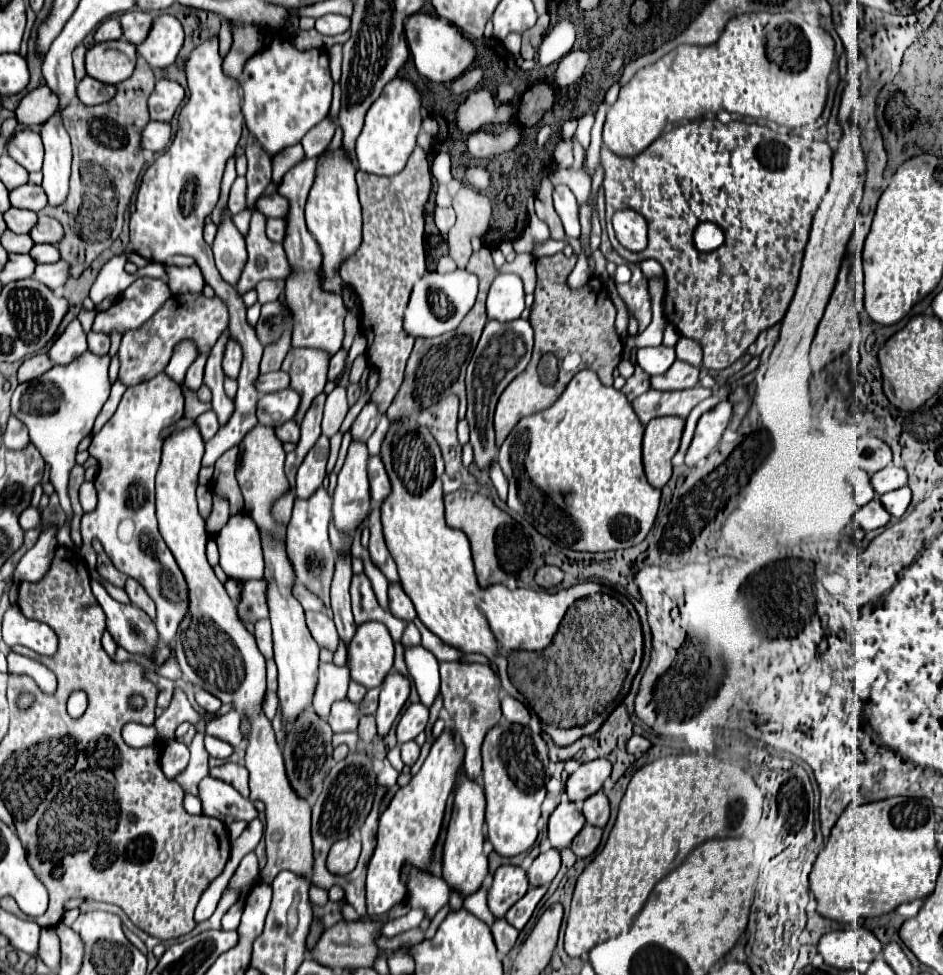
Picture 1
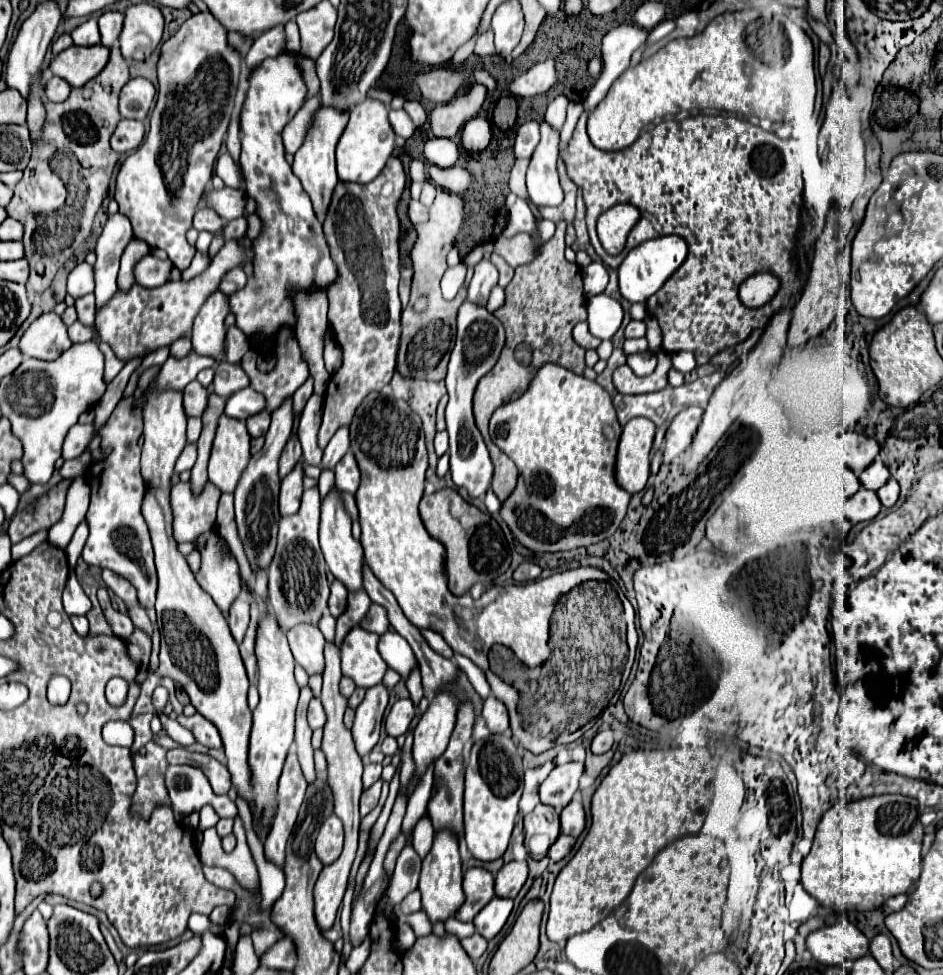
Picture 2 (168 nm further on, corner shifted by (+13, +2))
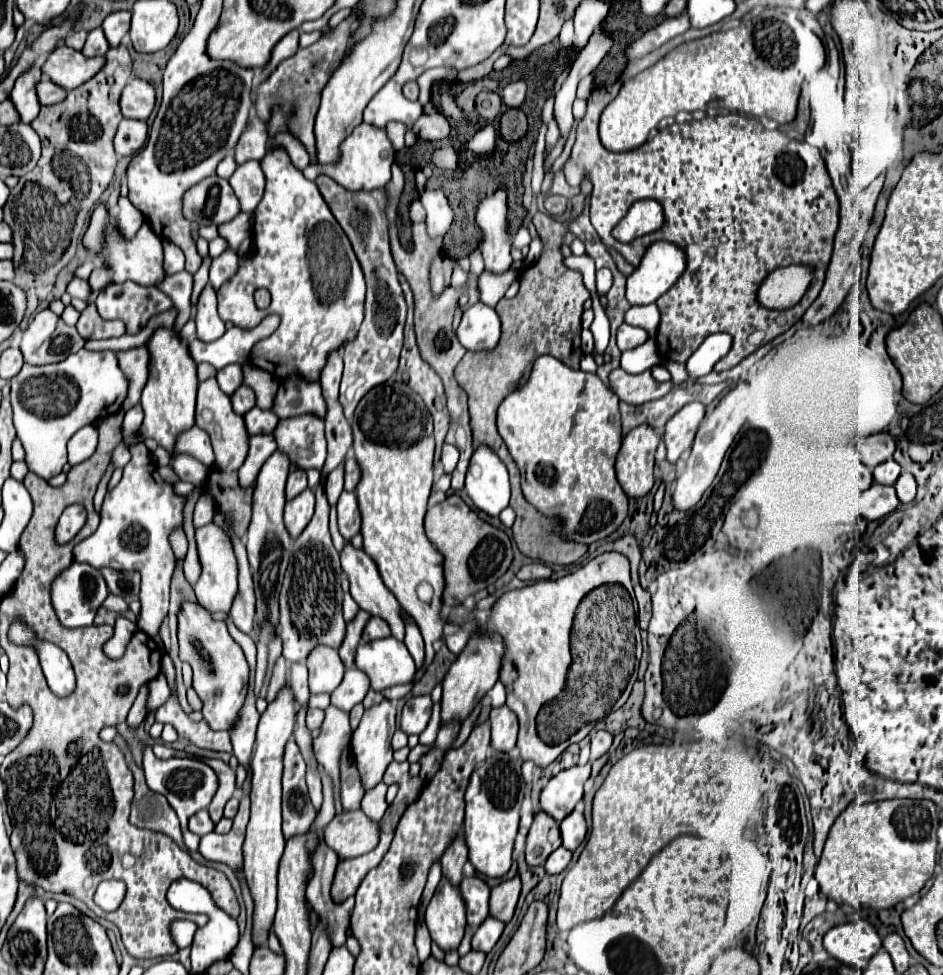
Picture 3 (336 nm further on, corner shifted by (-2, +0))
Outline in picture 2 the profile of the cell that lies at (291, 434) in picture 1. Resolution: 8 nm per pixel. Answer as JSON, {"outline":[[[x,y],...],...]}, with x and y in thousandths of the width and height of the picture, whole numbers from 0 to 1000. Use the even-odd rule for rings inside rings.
{"outline":[[[276,422],[276,426],[267,426],[261,430],[261,440],[263,440],[265,448],[282,446],[284,438],[286,438],[286,424],[284,422]]]}

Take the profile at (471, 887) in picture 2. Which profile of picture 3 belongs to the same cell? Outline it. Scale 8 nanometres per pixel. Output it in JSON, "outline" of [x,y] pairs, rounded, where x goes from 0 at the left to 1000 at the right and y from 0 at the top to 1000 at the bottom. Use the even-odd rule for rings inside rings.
{"outline":[[[506,897],[493,899],[487,910],[491,910],[491,922],[495,924],[495,947],[506,953],[519,938],[521,910]]]}

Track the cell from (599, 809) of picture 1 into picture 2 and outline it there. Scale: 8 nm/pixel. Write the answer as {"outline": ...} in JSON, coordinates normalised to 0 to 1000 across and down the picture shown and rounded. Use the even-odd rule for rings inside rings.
{"outline":[[[611,813],[607,817],[607,824],[602,824],[602,828],[594,832],[594,852],[598,856],[613,858],[619,852],[619,846],[621,846],[621,836],[617,828],[617,817],[615,813]]]}

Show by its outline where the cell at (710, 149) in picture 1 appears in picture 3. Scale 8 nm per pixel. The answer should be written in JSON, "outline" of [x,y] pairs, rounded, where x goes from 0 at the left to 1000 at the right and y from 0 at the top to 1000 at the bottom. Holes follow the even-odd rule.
{"outline":[[[656,85],[629,93],[629,97],[625,99],[622,118],[612,128],[610,149],[597,173],[599,184],[603,190],[616,190],[620,182],[629,188],[627,229],[635,239],[637,247],[646,255],[652,255],[667,272],[676,274],[686,251],[697,245],[712,247],[729,259],[731,270],[724,284],[697,309],[697,315],[701,319],[701,333],[697,339],[699,362],[703,370],[712,368],[718,372],[726,372],[733,366],[733,362],[748,350],[750,344],[769,339],[777,344],[777,356],[758,374],[758,381],[771,381],[779,376],[786,368],[796,364],[805,354],[815,352],[824,344],[839,337],[858,317],[858,313],[866,307],[873,294],[875,278],[883,257],[883,243],[890,231],[890,206],[881,192],[875,165],[866,151],[854,145],[837,143],[826,132],[815,134],[801,120],[792,122],[782,116],[735,122],[731,126],[716,126],[717,123],[713,121],[702,122],[700,125],[707,126],[708,130],[699,133],[697,129],[690,132],[686,147],[682,147],[669,157],[648,157],[635,145],[633,124],[639,112],[646,108],[646,104],[654,97],[654,93],[656,93]],[[678,204],[699,206],[703,210],[705,229],[699,237],[678,243],[667,251],[659,251],[656,247],[650,245],[648,237],[664,221],[668,209]],[[750,255],[758,255],[758,262],[752,264]],[[832,272],[858,272],[862,276],[862,286],[856,301],[847,309],[847,313],[839,315],[835,321],[832,319],[822,321],[805,313],[803,296],[818,278]],[[801,339],[811,342],[805,354],[799,354],[794,350],[794,344]]]}

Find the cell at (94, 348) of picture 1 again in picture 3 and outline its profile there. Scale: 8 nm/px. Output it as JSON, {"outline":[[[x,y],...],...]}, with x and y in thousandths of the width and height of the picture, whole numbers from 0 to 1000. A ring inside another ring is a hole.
{"outline":[[[97,311],[82,329],[82,339],[90,348],[118,348],[133,342],[128,329],[111,329],[105,325],[101,313]]]}

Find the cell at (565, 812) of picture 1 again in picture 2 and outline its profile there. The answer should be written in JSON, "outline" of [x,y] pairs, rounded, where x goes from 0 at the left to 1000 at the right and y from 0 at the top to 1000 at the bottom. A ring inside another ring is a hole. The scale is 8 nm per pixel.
{"outline":[[[571,824],[564,834],[556,836],[556,867],[560,865],[562,869],[560,877],[564,881],[579,879],[581,869],[590,863],[592,856],[594,856],[594,840],[585,828]]]}

